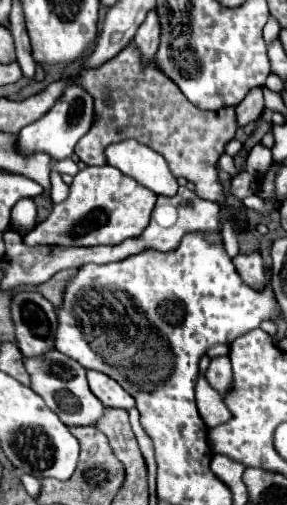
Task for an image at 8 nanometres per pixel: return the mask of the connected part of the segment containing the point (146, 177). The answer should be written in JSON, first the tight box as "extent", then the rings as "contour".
{"extent":[106,141,178,195],"contour":[[[120,141],[106,147],[108,165],[120,169],[124,175],[136,179],[156,195],[174,195],[178,189],[176,177],[170,173],[166,161],[138,141]]]}

